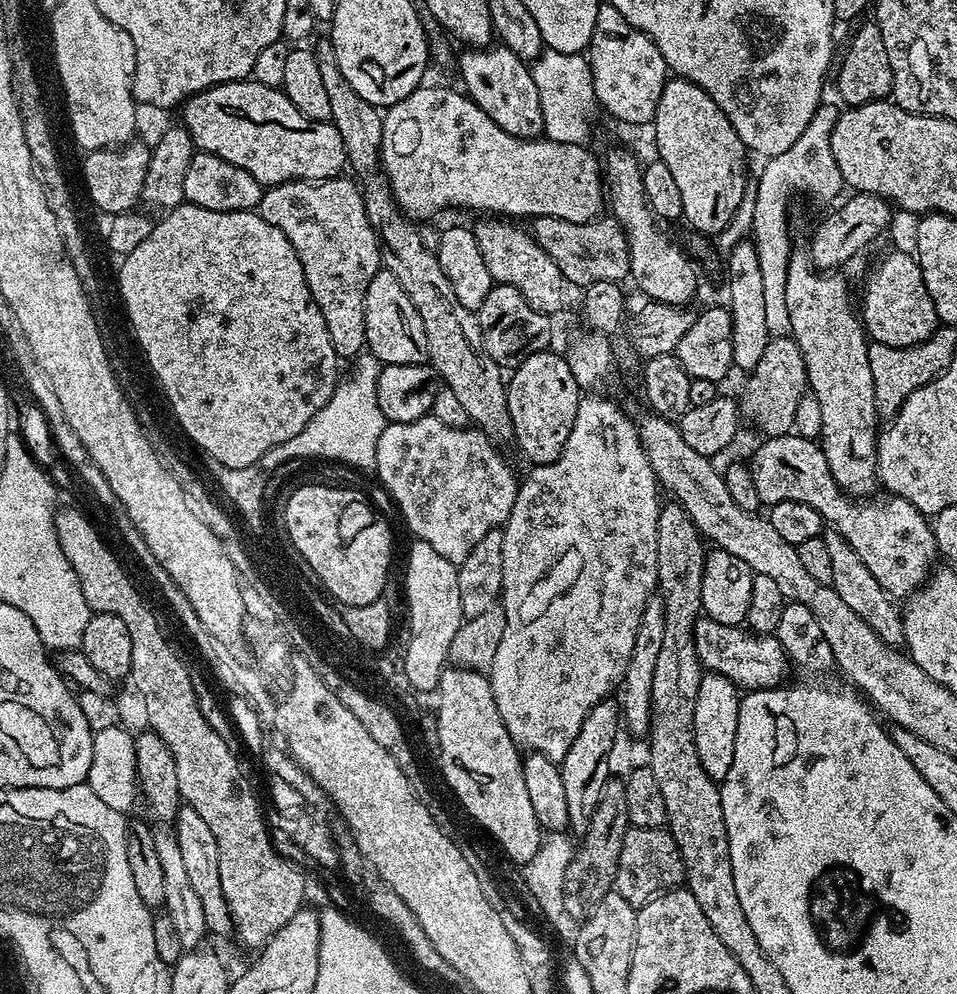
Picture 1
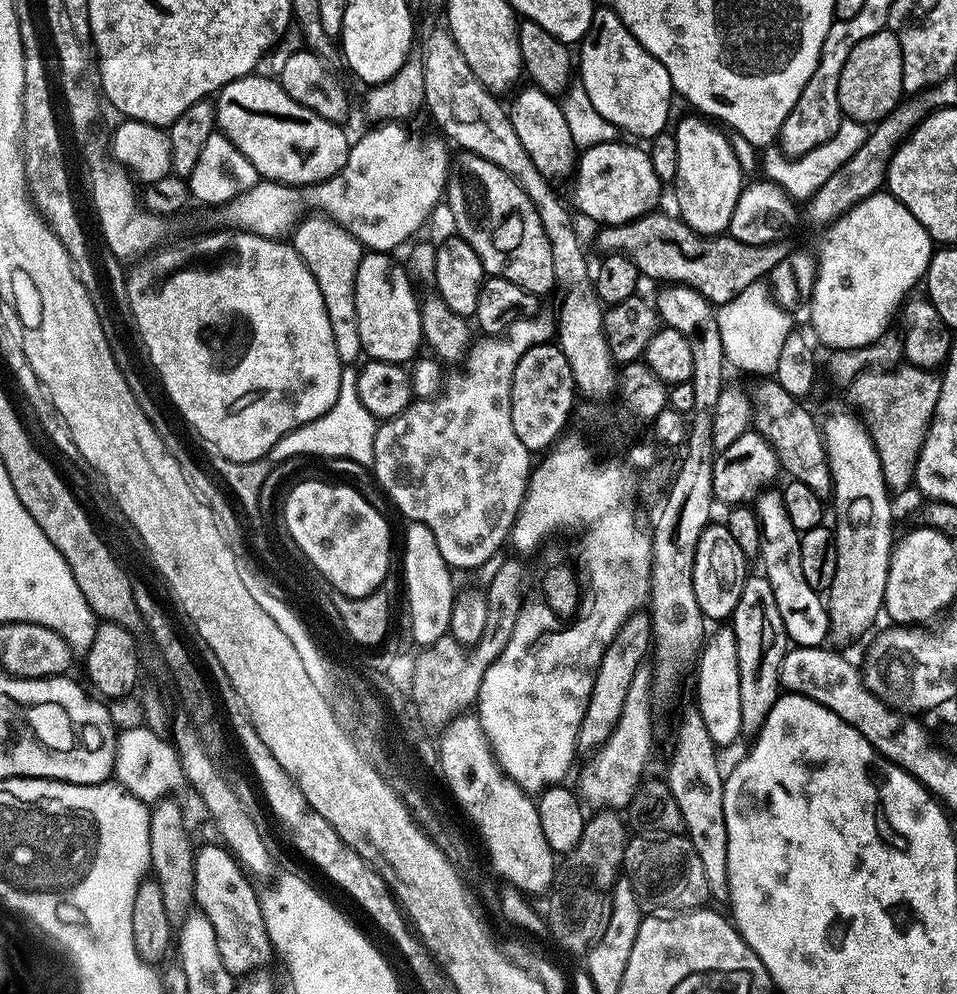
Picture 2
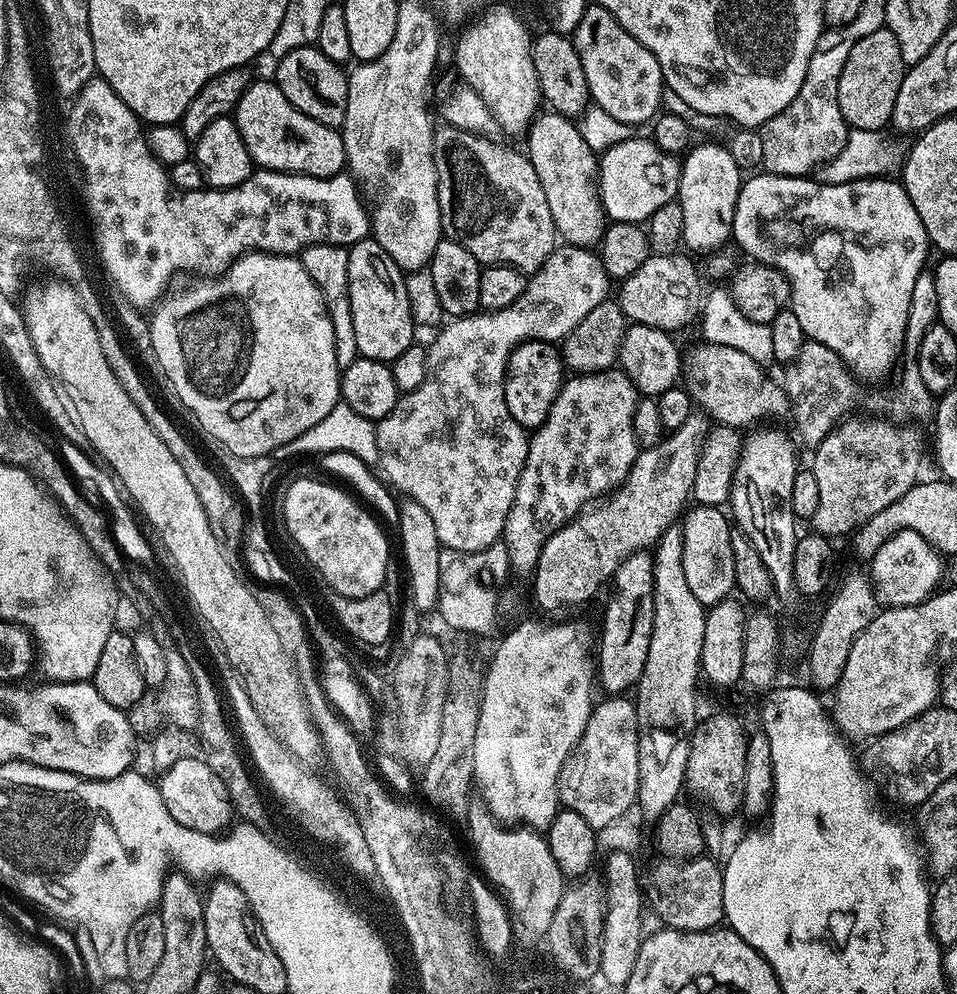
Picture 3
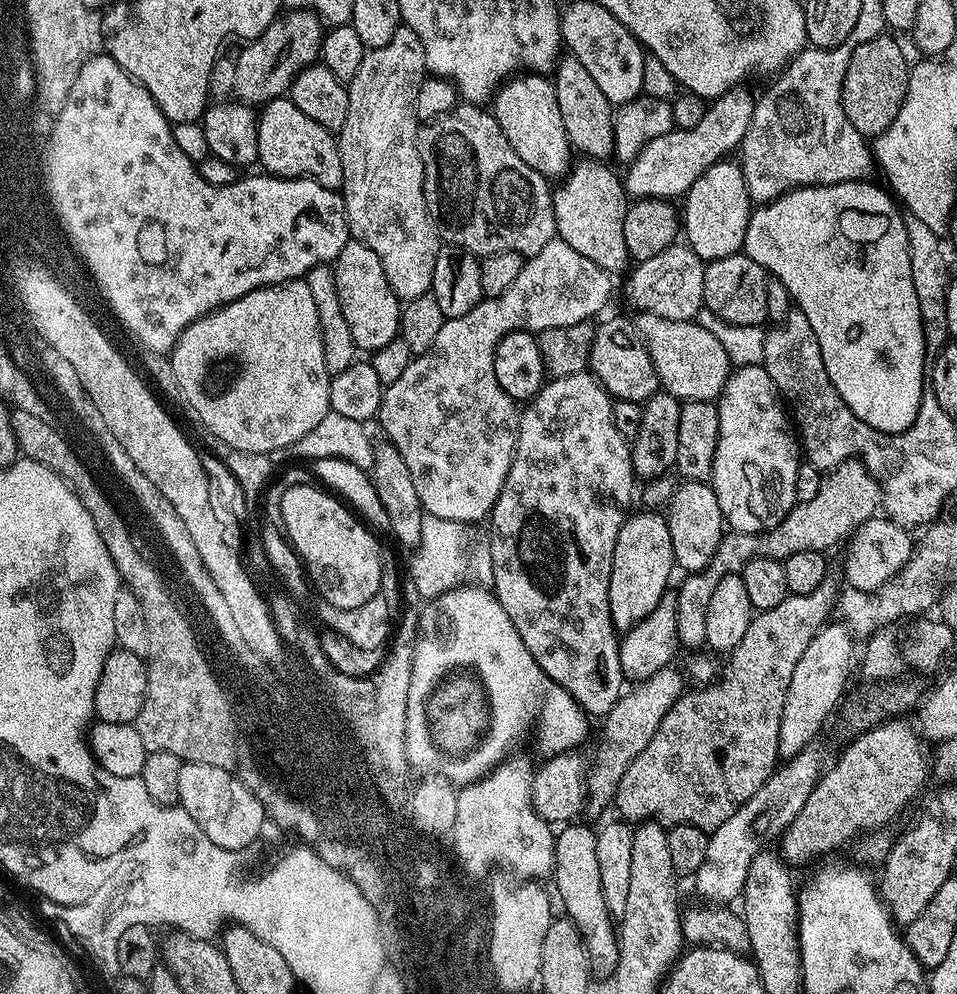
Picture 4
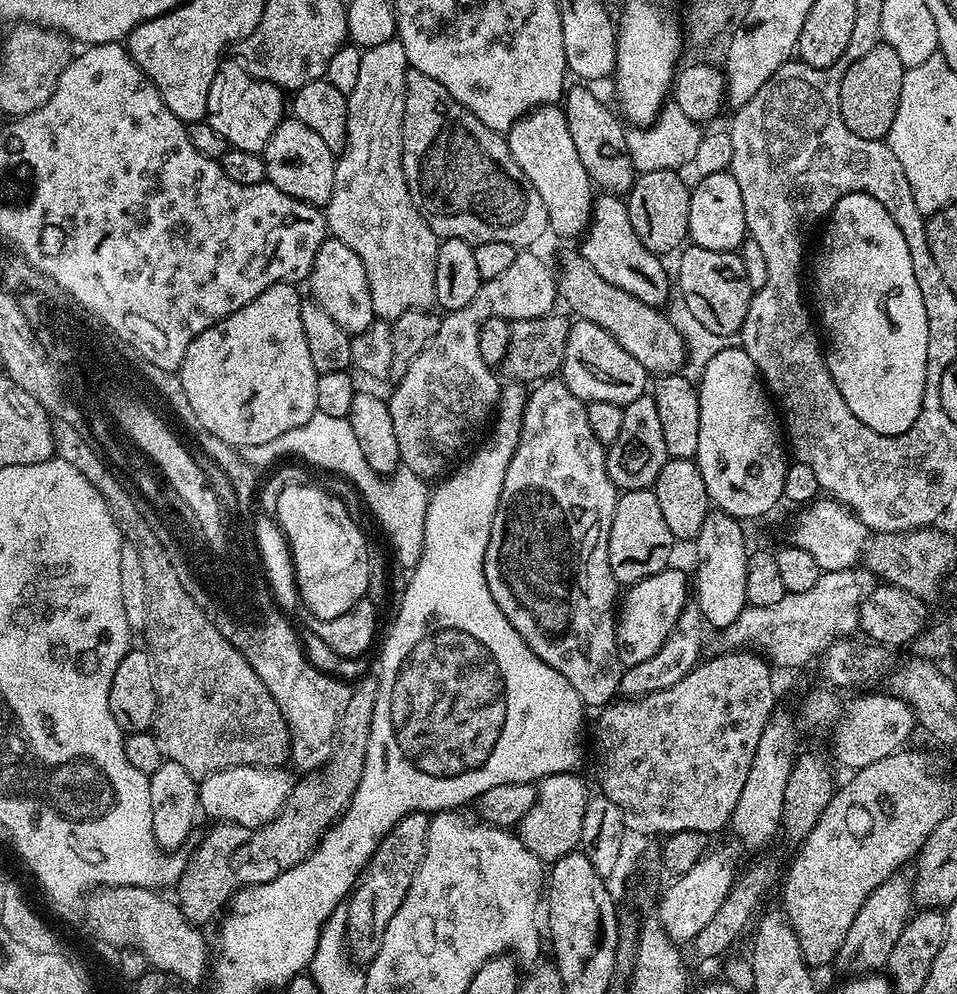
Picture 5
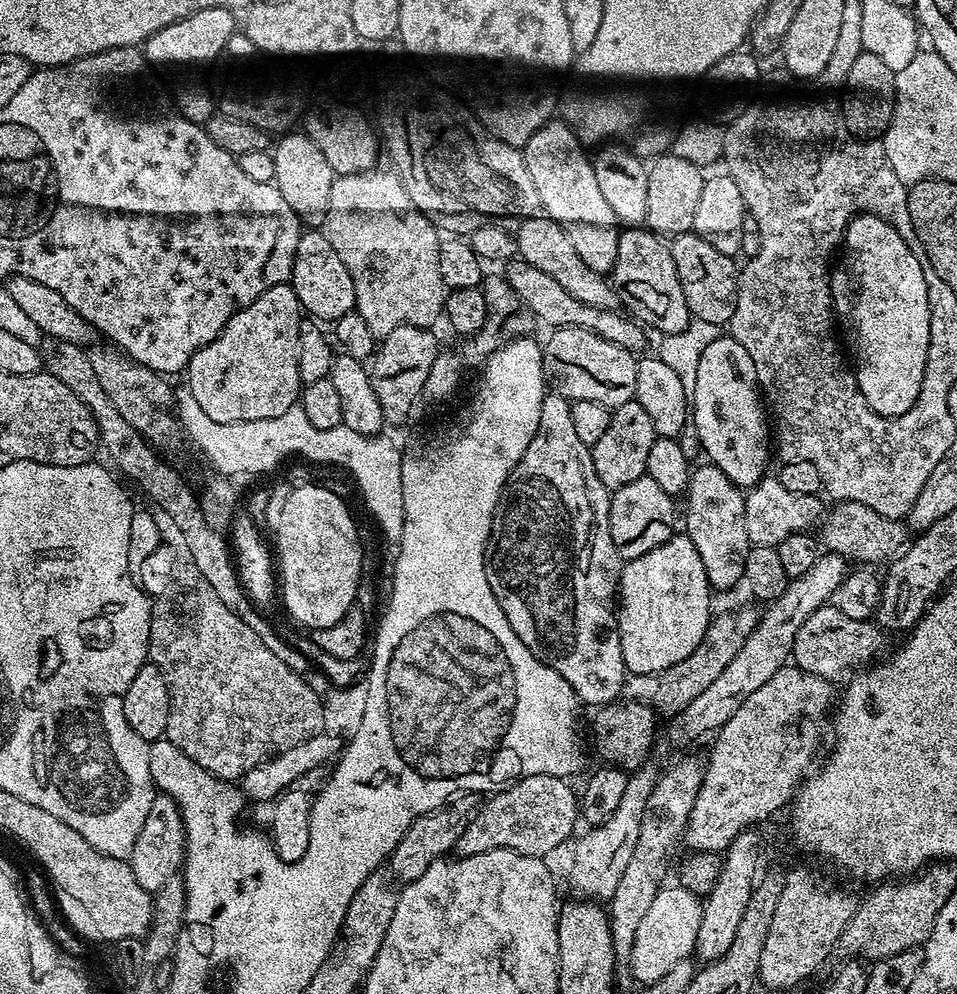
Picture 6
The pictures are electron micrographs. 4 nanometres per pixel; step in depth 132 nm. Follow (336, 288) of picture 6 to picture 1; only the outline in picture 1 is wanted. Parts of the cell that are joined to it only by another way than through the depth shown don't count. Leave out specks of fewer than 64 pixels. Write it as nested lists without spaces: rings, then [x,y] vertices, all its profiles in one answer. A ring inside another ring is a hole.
[[[382,270],[370,278],[370,286],[366,286],[366,348],[371,355],[378,357],[381,365],[385,364],[423,364],[428,359],[426,346],[426,330],[422,327],[422,317],[414,310],[414,302],[410,302],[406,290],[394,274]]]

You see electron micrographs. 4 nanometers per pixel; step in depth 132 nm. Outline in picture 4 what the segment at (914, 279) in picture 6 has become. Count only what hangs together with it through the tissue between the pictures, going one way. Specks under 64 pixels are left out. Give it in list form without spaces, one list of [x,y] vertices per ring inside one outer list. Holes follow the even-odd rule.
[[[847,180],[841,184],[821,184],[815,188],[795,188],[792,192],[753,207],[752,216],[746,226],[742,252],[754,262],[758,262],[758,266],[762,266],[769,277],[777,279],[788,291],[791,303],[799,312],[806,314],[806,322],[810,322],[810,330],[814,330],[814,338],[818,338],[818,350],[822,354],[826,374],[834,390],[838,390],[842,402],[846,402],[846,406],[850,406],[852,413],[862,418],[866,426],[879,432],[901,432],[914,422],[920,409],[920,399],[926,391],[924,327],[922,314],[918,310],[918,294],[914,294],[914,278],[910,274],[910,250],[904,225],[905,213],[901,205],[883,187],[880,189],[878,185],[872,183],[868,180]]]

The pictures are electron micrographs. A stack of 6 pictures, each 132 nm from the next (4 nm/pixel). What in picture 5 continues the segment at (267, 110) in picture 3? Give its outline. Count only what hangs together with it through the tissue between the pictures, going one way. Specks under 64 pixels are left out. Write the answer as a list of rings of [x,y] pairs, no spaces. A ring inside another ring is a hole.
[[[285,118],[274,134],[270,134],[262,155],[268,175],[267,183],[282,190],[282,194],[290,194],[290,198],[317,206],[326,206],[330,202],[330,194],[334,194],[337,157],[330,146],[326,146],[326,142],[322,142],[322,138],[310,130],[310,126],[295,118]]]

